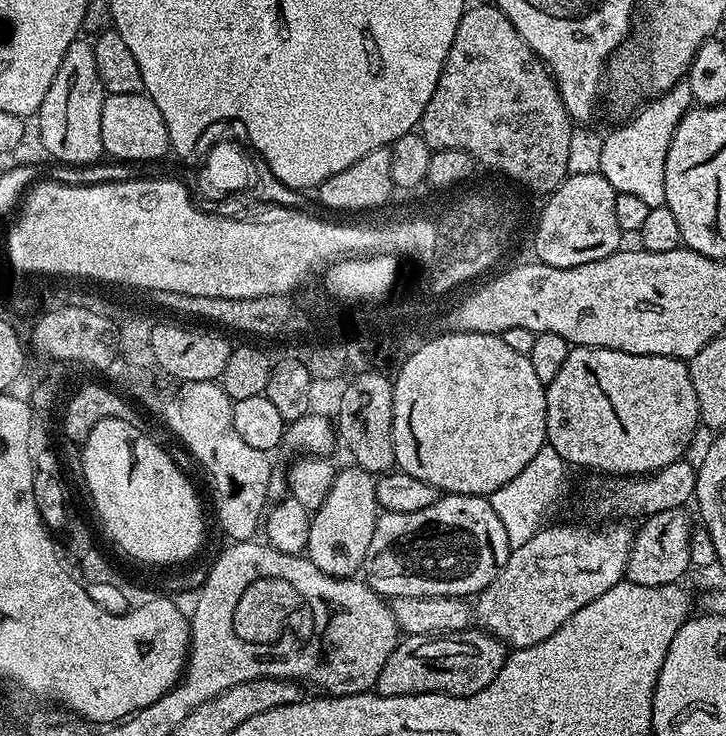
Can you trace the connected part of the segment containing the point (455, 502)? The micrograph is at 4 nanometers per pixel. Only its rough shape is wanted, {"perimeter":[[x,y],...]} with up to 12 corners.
{"perimeter":[[489,497],[377,515],[385,598],[472,598],[509,551]]}

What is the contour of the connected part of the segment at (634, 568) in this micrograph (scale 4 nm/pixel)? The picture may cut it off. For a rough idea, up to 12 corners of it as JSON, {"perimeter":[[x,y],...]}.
{"perimeter":[[684,508],[647,517],[632,537],[627,583],[661,588],[690,572]]}

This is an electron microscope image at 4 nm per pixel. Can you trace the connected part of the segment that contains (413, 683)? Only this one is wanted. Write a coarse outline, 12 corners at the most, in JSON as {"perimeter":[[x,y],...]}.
{"perimeter":[[483,630],[404,638],[377,696],[473,696],[509,649]]}

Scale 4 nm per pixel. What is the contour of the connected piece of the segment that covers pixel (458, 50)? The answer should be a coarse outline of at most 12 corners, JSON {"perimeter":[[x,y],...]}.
{"perimeter":[[492,2],[458,22],[418,125],[547,194],[574,121]]}

